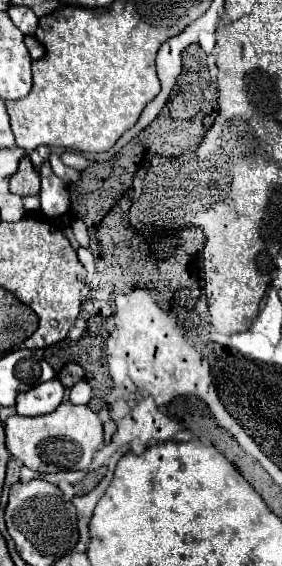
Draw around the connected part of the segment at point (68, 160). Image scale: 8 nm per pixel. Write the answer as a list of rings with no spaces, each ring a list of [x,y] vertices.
[[[63,152],[61,154],[61,162],[65,166],[75,168],[75,170],[83,170],[83,166],[87,166],[87,160],[81,154],[77,154],[77,152]]]

